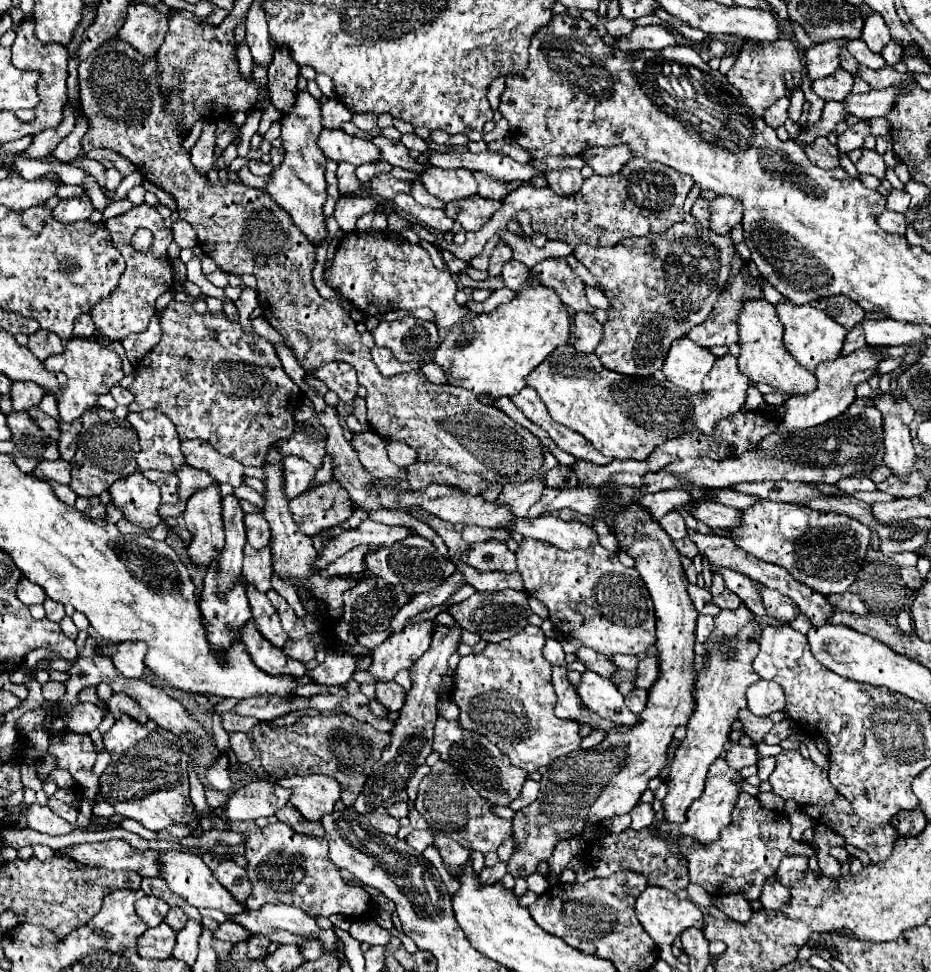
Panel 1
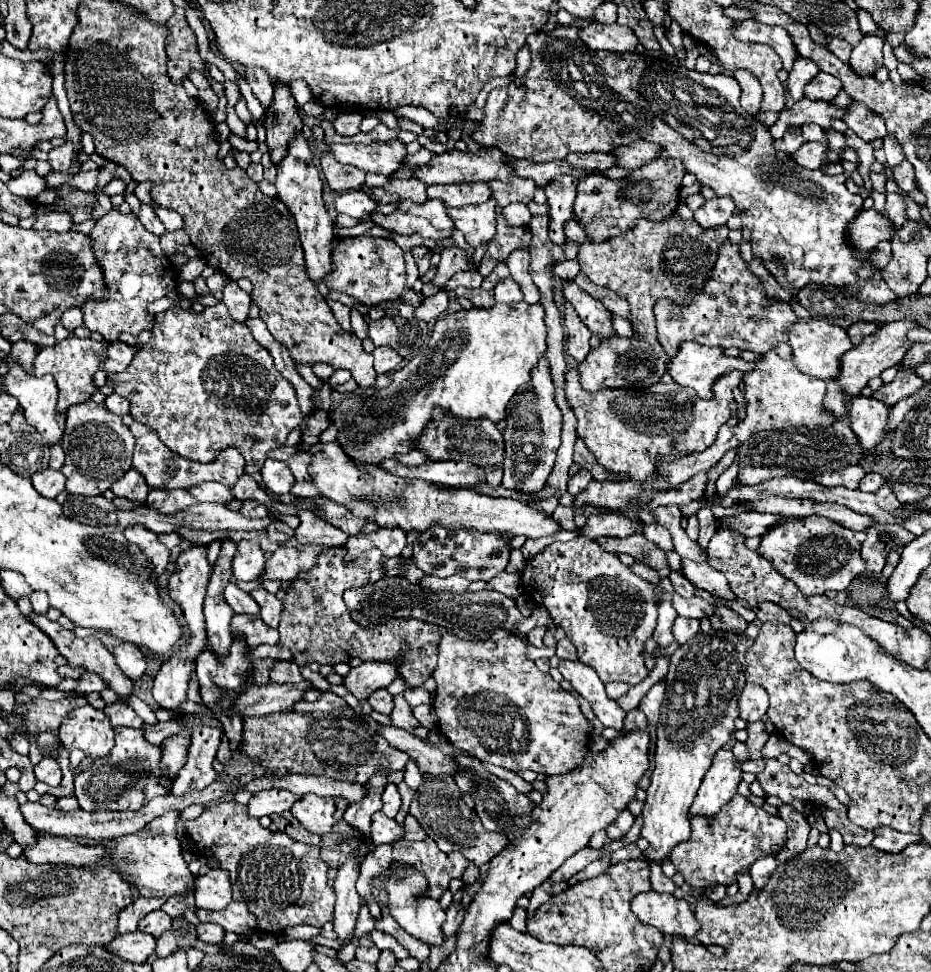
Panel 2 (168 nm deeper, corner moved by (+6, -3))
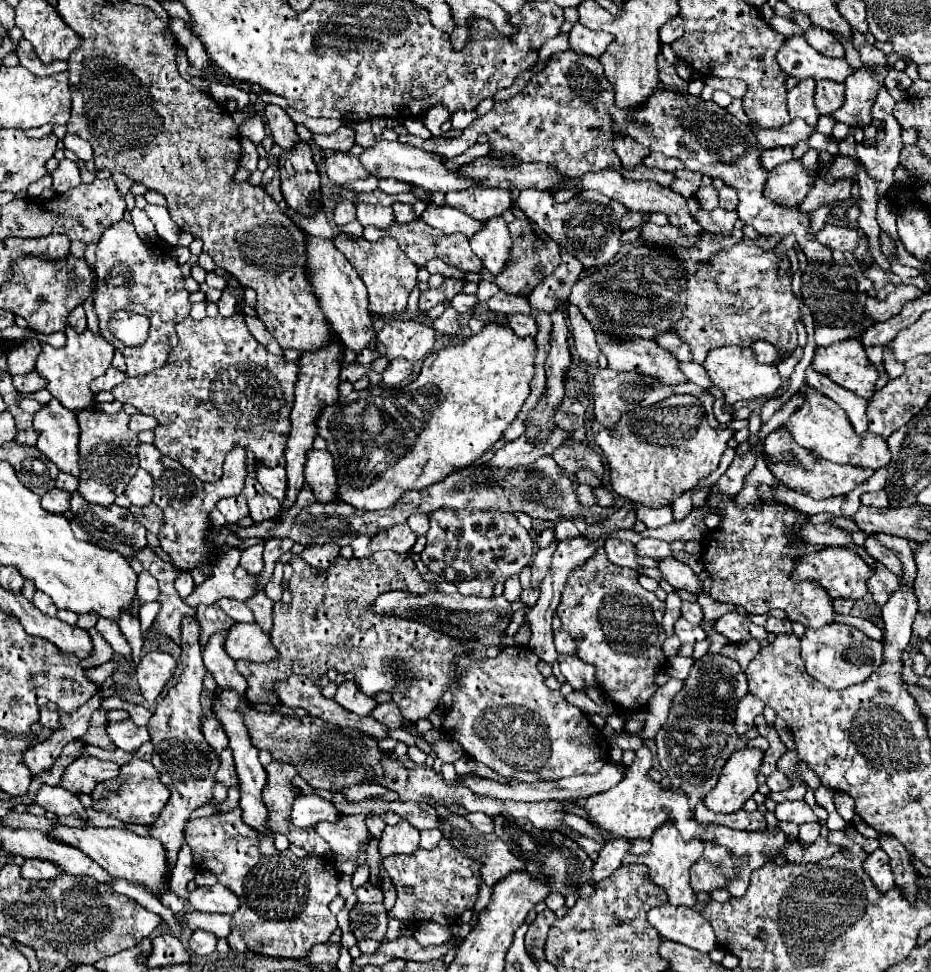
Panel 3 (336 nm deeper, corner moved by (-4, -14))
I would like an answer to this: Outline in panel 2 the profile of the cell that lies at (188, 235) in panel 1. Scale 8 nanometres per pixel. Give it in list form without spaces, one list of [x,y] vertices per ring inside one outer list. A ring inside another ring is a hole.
[[[160,206],[154,212],[160,218],[160,222],[166,226],[166,230],[174,232],[174,230],[182,230],[184,228],[184,220],[182,220],[180,214],[176,214],[172,210],[166,210],[166,208],[160,208]]]

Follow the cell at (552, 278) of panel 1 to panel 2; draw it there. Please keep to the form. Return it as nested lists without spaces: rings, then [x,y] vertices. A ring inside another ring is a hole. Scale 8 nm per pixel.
[[[572,280],[562,282],[562,296],[564,296],[564,300],[568,300],[574,306],[574,310],[584,320],[584,324],[592,332],[596,332],[600,338],[606,338],[606,336],[614,334],[614,330],[610,326],[610,316],[612,314],[602,306],[600,300],[582,292]]]

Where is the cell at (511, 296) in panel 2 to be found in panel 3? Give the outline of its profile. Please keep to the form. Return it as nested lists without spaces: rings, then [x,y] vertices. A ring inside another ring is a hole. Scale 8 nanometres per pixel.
[[[516,313],[516,315],[508,317],[508,325],[510,325],[510,329],[512,329],[520,339],[524,339],[524,337],[534,337],[536,331],[538,331],[536,321],[534,321],[532,315],[520,315],[520,313]]]

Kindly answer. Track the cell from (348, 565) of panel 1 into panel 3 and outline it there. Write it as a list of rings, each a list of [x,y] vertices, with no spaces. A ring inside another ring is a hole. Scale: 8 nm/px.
[[[402,523],[376,534],[369,546],[373,552],[391,550],[404,555],[412,549],[416,539],[418,535],[412,533],[412,529],[406,523]]]

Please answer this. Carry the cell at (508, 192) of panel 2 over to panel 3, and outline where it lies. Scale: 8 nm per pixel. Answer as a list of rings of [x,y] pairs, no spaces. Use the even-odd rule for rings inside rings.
[[[524,189],[516,199],[516,207],[520,207],[526,213],[526,217],[532,223],[536,223],[550,239],[554,239],[560,247],[568,249],[570,255],[574,255],[584,265],[584,269],[606,265],[622,249],[620,237],[624,231],[620,227],[620,221],[628,213],[628,209],[620,201],[608,199],[598,191],[588,191],[588,189],[578,191],[576,197],[570,199],[568,203],[556,203],[554,195],[548,191]],[[574,211],[576,211],[576,221],[574,221]]]

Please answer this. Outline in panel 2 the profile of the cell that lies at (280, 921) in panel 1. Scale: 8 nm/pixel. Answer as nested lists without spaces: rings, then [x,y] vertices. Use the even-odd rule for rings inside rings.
[[[230,902],[224,910],[198,910],[196,912],[202,922],[216,922],[220,924],[226,932],[234,932],[238,936],[244,934],[254,934],[258,928],[256,916],[246,908],[242,902]]]

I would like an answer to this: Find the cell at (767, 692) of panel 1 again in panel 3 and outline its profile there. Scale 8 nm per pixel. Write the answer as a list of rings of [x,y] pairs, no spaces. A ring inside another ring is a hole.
[[[746,693],[742,699],[738,699],[734,709],[734,729],[738,735],[744,735],[754,727],[754,717],[764,711],[764,703],[756,699],[754,695]]]

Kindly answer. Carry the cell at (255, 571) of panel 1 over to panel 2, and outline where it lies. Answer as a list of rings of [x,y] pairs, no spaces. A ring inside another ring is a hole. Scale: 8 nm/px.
[[[252,540],[238,542],[238,550],[232,560],[236,580],[242,580],[242,582],[260,580],[264,574],[264,564],[266,564],[266,558],[258,542],[252,542]]]

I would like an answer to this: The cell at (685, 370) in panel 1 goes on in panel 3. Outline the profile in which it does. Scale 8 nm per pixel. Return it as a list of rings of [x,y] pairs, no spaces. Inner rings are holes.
[[[736,345],[718,347],[716,351],[708,353],[704,367],[706,367],[712,383],[718,389],[722,389],[726,403],[730,403],[730,405],[734,405],[736,401],[742,401],[742,399],[752,399],[752,397],[776,393],[782,387],[782,377],[778,373],[776,365],[758,363],[754,357],[754,351],[750,347],[736,347]]]

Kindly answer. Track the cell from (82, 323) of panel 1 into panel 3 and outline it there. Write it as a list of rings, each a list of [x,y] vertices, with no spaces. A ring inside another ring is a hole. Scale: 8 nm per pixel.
[[[76,307],[70,315],[68,315],[68,325],[76,327],[76,331],[84,331],[86,329],[86,313],[82,307]]]

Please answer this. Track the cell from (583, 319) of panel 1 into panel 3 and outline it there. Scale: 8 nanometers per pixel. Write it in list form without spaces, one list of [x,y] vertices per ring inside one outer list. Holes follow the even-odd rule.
[[[576,305],[566,307],[566,319],[568,319],[568,327],[572,331],[574,337],[574,345],[578,351],[578,357],[592,367],[598,367],[598,357],[601,351],[597,345],[595,332],[584,315],[580,313],[580,309]]]

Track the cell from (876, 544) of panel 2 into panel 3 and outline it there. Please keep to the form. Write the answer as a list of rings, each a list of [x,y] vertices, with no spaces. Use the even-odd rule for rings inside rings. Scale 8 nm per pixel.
[[[880,563],[880,571],[874,571],[872,579],[868,579],[868,591],[872,593],[876,605],[882,607],[896,589],[900,589],[900,579],[890,575],[890,571]]]

